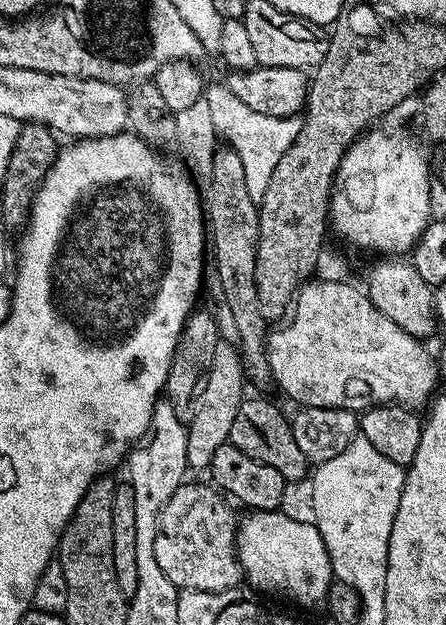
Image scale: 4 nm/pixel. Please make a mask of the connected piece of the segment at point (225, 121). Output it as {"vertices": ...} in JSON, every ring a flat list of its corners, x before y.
{"vertices":[[218,79,205,86,204,98,208,101,211,110,212,125,215,136,227,141,229,146,240,153,244,164,245,181,247,182,248,195,259,203,264,197,276,165,280,158,294,144,296,137,302,129,303,120,297,116,276,118,264,113,256,113,240,100,236,93,232,93,223,80]]}

